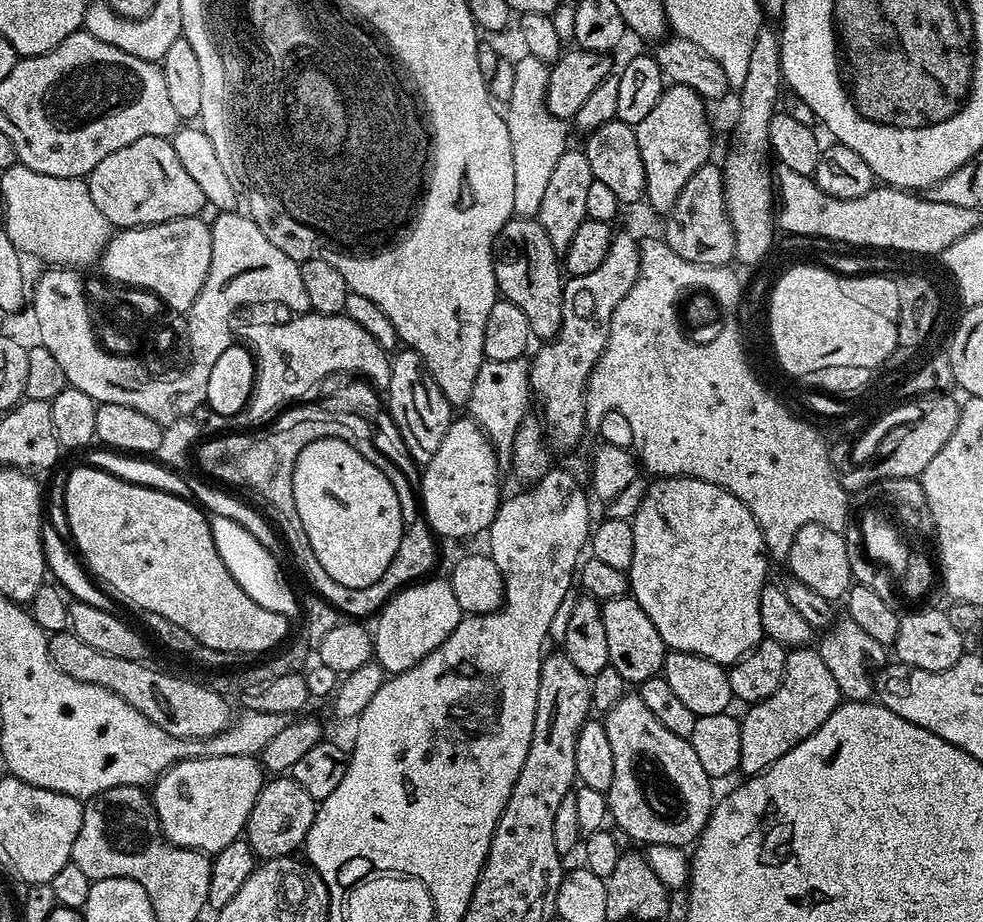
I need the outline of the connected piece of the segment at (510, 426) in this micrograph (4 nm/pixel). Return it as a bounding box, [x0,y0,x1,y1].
[466,356,532,466]

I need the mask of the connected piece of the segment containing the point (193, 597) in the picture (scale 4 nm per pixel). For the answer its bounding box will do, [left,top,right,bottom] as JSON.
[64,467,290,654]

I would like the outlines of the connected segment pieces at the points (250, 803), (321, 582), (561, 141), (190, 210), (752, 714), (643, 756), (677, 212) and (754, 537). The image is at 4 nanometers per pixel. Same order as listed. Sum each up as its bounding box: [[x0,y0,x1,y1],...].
[[150,756,266,854],[300,522,438,618],[504,63,568,218],[86,136,206,230],[739,646,842,777],[602,694,714,849],[662,162,736,266],[628,476,769,666]]

